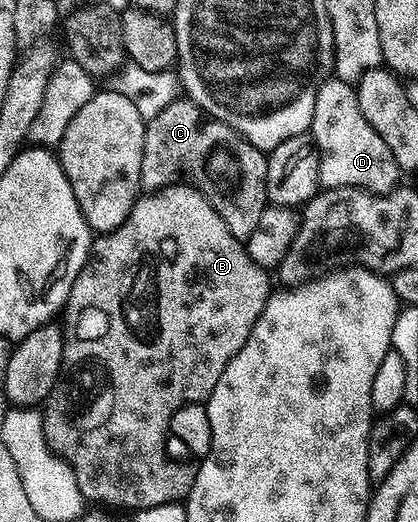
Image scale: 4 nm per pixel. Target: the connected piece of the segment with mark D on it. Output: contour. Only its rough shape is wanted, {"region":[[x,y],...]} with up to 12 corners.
{"region":[[327,78],[309,135],[318,183],[385,194],[392,150],[360,110],[355,85]]}

